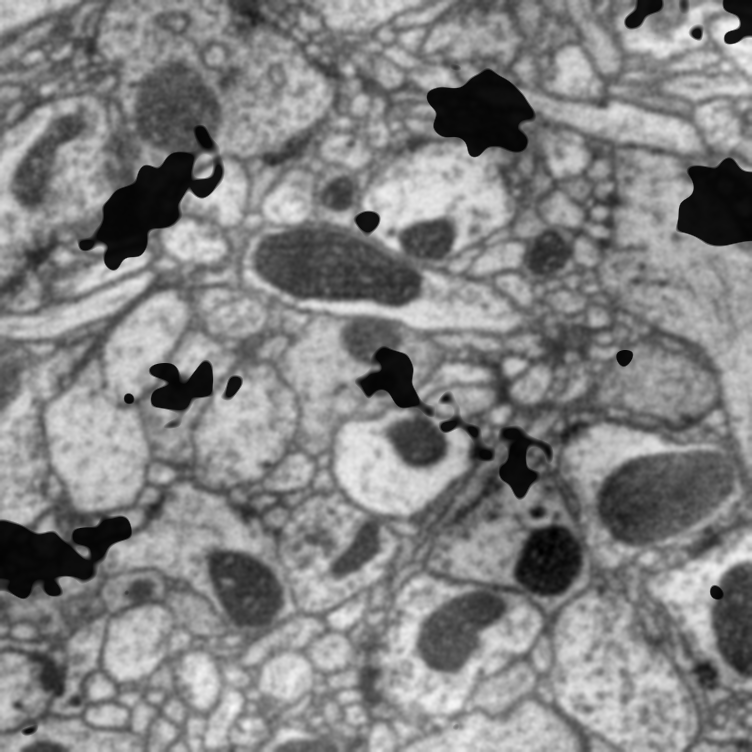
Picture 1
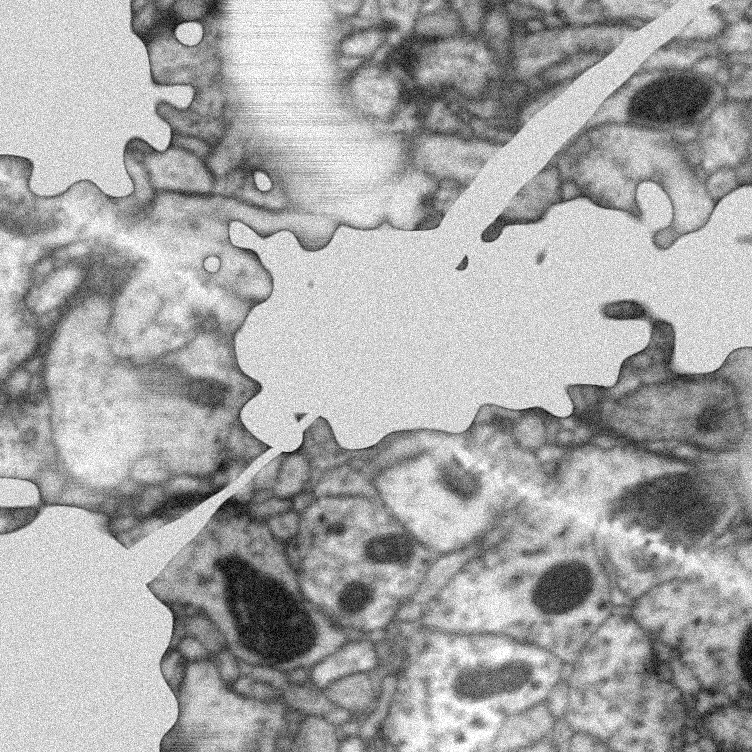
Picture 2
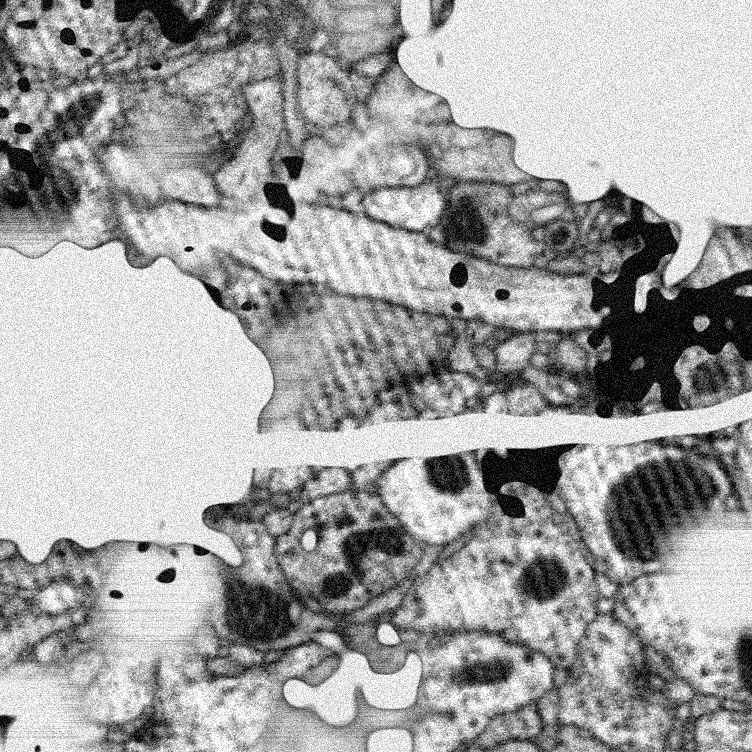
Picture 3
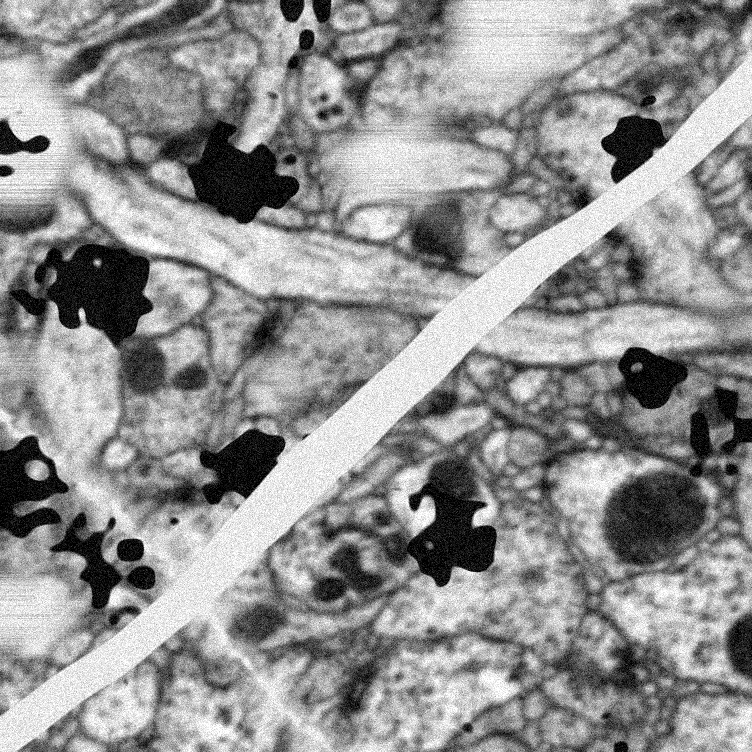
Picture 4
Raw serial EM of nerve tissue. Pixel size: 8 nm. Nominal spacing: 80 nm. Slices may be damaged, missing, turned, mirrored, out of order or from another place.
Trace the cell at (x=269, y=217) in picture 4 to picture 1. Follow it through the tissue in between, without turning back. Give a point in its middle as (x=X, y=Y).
(x=289, y=203)

